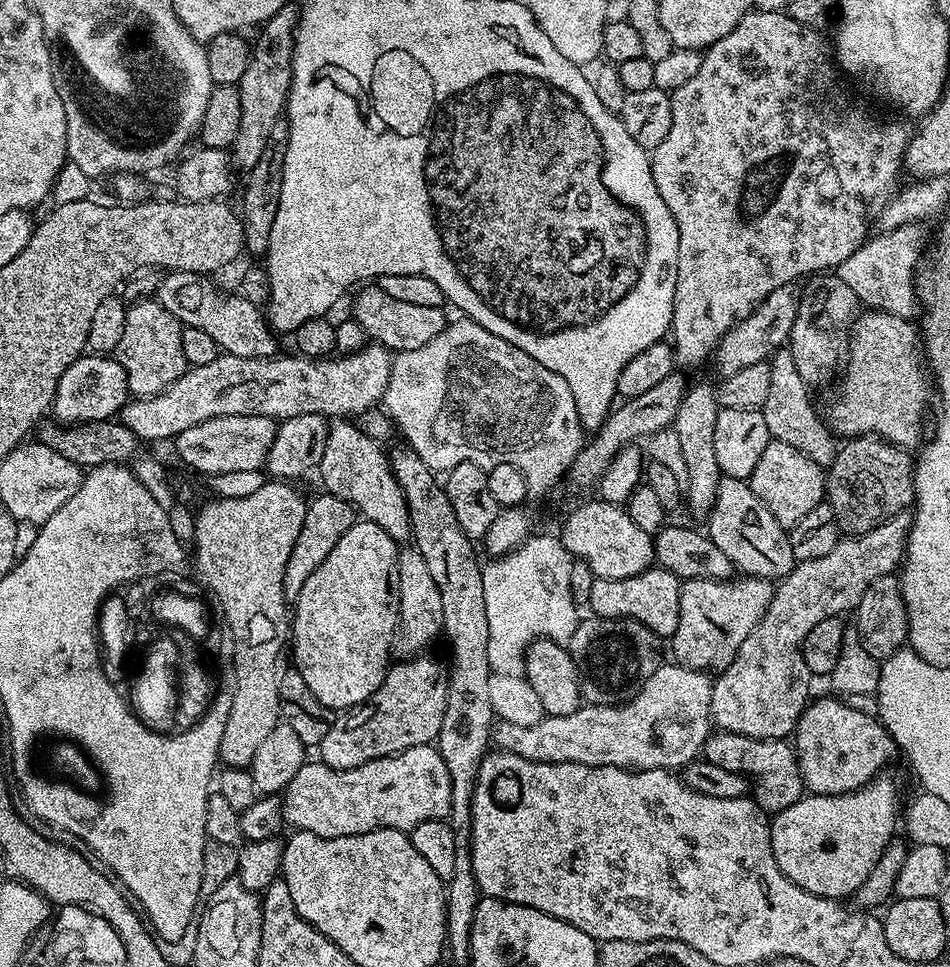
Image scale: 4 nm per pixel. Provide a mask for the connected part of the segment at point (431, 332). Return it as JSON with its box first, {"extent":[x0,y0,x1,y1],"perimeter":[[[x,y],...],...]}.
{"extent":[351,286,446,353],"perimeter":[[[364,286],[357,292],[360,293],[352,304],[351,315],[360,323],[362,330],[366,330],[369,338],[375,343],[383,344],[393,353],[418,350],[418,346],[426,346],[430,338],[438,338],[438,334],[446,323],[444,308],[414,306],[411,302],[390,298],[390,294],[386,294],[386,290],[378,286]]]}

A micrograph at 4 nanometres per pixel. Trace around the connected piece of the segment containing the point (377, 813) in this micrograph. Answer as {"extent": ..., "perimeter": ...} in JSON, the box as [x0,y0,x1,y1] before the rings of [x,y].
{"extent":[282,744,452,838],"perimeter":[[[432,744],[408,748],[396,756],[383,756],[346,770],[331,768],[323,762],[305,762],[290,778],[282,793],[284,818],[293,829],[313,832],[322,838],[342,838],[354,834],[366,834],[379,828],[410,830],[427,820],[442,820],[452,810],[452,782],[446,762]]]}

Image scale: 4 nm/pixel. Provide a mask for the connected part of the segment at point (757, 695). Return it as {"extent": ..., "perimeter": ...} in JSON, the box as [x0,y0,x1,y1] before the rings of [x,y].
{"extent":[710,511,909,740],"perimeter":[[[903,511],[874,526],[874,530],[866,534],[844,536],[836,541],[830,554],[799,561],[791,574],[775,585],[766,614],[762,614],[758,626],[754,626],[754,630],[746,634],[746,642],[738,646],[738,654],[734,654],[730,666],[713,679],[710,710],[712,724],[719,731],[737,732],[759,740],[782,740],[793,735],[801,714],[810,703],[810,673],[800,653],[800,645],[806,634],[810,634],[810,630],[814,630],[814,626],[818,626],[818,622],[822,622],[827,616],[843,617],[844,612],[851,613],[858,606],[862,594],[866,594],[866,586],[870,586],[870,582],[874,582],[879,576],[891,576],[899,569],[904,556],[904,545],[908,543],[909,523],[909,513]]]}

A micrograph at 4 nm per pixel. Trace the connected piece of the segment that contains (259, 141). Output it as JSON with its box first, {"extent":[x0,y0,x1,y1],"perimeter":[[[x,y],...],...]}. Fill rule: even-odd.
{"extent":[230,2,297,170],"perimeter":[[[286,2],[278,14],[265,20],[259,29],[260,37],[256,45],[252,44],[238,87],[242,102],[242,120],[238,122],[238,134],[230,149],[233,169],[247,170],[262,158],[262,146],[266,146],[266,138],[274,122],[282,118],[288,102],[288,91],[292,85],[292,48],[296,44],[297,5]]]}

